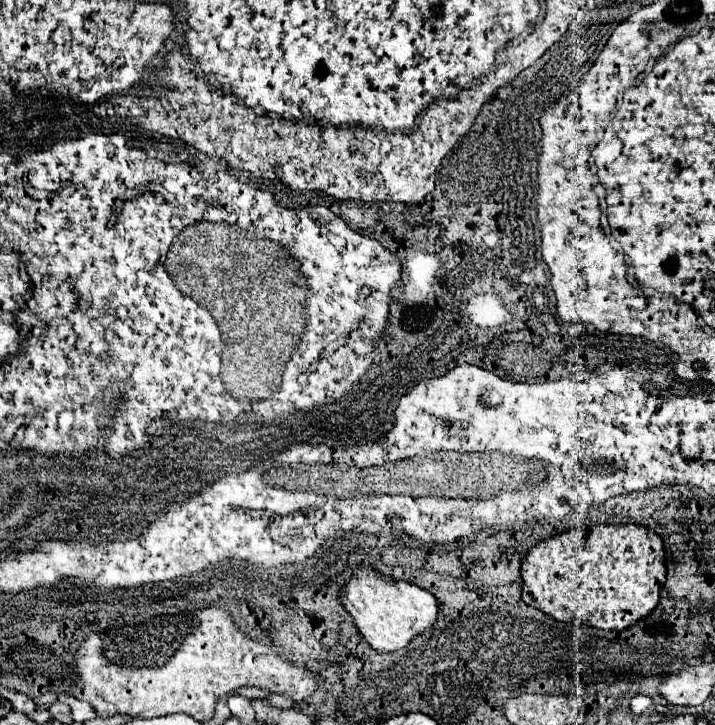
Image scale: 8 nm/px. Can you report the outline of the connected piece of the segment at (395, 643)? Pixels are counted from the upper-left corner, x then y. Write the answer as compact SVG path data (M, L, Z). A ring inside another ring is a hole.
M360 564L352 572L350 582L344 584L340 602L354 618L354 624L360 630L362 638L380 652L394 652L404 648L406 642L430 628L438 616L436 598L428 590L404 580L388 582L380 572L364 564Z

